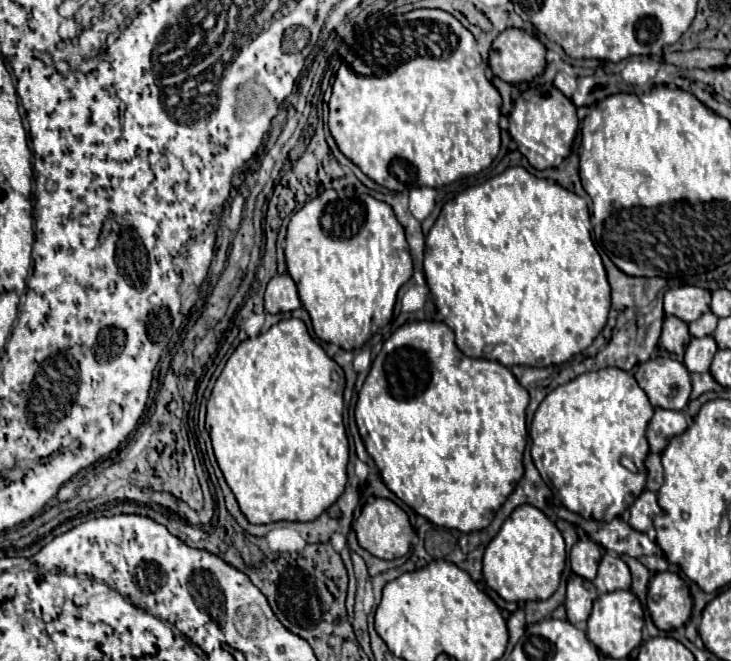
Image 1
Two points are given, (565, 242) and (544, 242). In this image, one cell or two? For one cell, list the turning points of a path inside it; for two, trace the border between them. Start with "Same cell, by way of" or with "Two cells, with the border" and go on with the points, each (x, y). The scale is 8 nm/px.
Same cell, by way of (565, 236)

